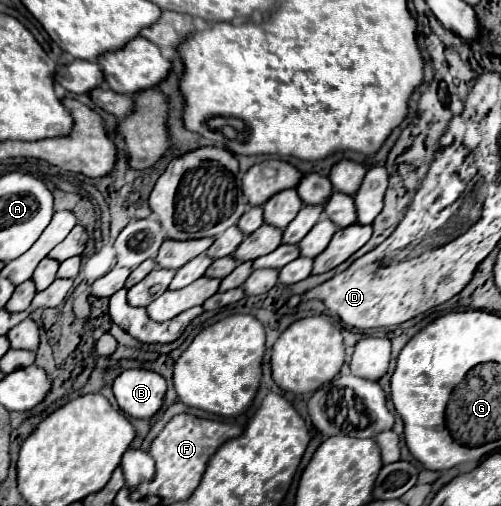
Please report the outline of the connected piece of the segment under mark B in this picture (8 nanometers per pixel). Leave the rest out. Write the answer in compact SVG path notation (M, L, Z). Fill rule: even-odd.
M127 369L113 383L115 399L125 415L147 419L153 417L165 399L165 379L149 369Z

